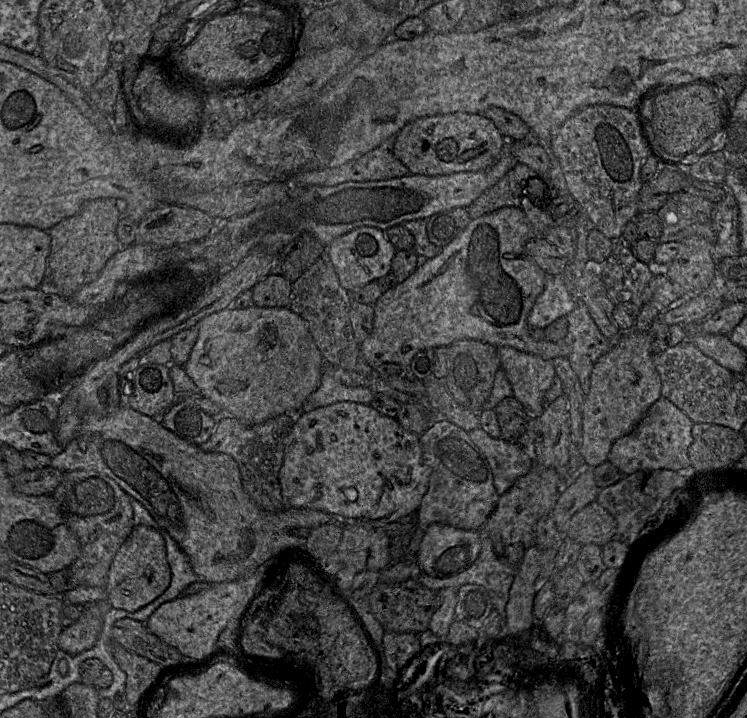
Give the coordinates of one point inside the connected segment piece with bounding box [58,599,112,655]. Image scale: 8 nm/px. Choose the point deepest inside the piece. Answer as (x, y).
(82, 635)

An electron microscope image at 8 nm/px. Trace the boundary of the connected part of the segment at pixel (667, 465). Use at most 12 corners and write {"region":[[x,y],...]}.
{"region":[[661,396],[607,461],[624,476],[690,471],[694,422]]}

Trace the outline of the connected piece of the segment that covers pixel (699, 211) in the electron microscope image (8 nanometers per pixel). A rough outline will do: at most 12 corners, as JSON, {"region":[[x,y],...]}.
{"region":[[676,192],[656,212],[660,243],[712,245],[715,203]]}

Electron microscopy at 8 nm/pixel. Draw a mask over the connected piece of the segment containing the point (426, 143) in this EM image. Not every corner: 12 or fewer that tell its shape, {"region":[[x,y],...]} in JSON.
{"region":[[483,114],[417,118],[393,154],[409,174],[492,167],[505,138]]}

